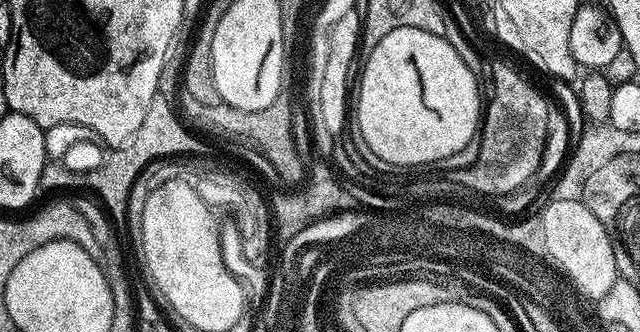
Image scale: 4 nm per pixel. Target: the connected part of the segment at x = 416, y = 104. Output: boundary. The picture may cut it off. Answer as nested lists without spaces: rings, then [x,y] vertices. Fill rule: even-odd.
[[[395,28],[389,34],[385,34],[385,38],[381,38],[381,42],[377,42],[375,49],[366,53],[367,65],[363,68],[363,77],[357,80],[359,85],[359,93],[357,95],[357,102],[359,106],[354,107],[353,114],[357,118],[367,120],[363,122],[367,128],[367,140],[375,147],[375,152],[380,152],[386,160],[403,160],[410,162],[410,160],[431,160],[431,152],[445,152],[447,144],[455,144],[455,136],[463,136],[463,128],[471,126],[471,92],[481,92],[481,82],[479,76],[473,70],[469,70],[469,66],[465,66],[464,60],[461,59],[458,47],[445,36],[438,36],[432,32],[427,31],[426,28],[419,30],[401,30]]]

